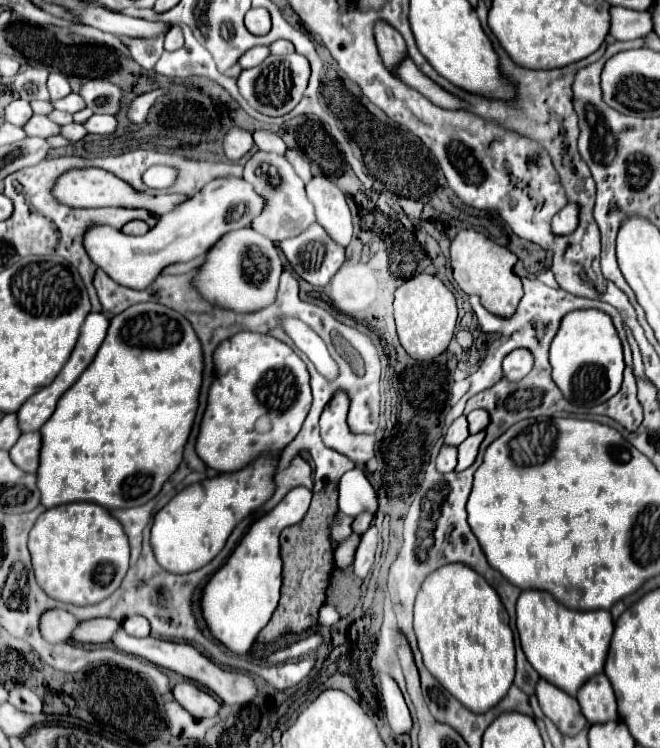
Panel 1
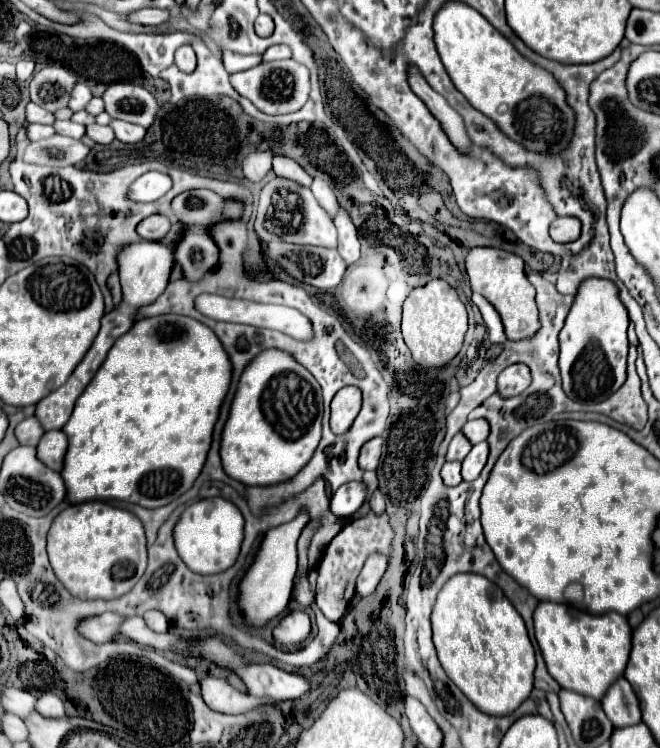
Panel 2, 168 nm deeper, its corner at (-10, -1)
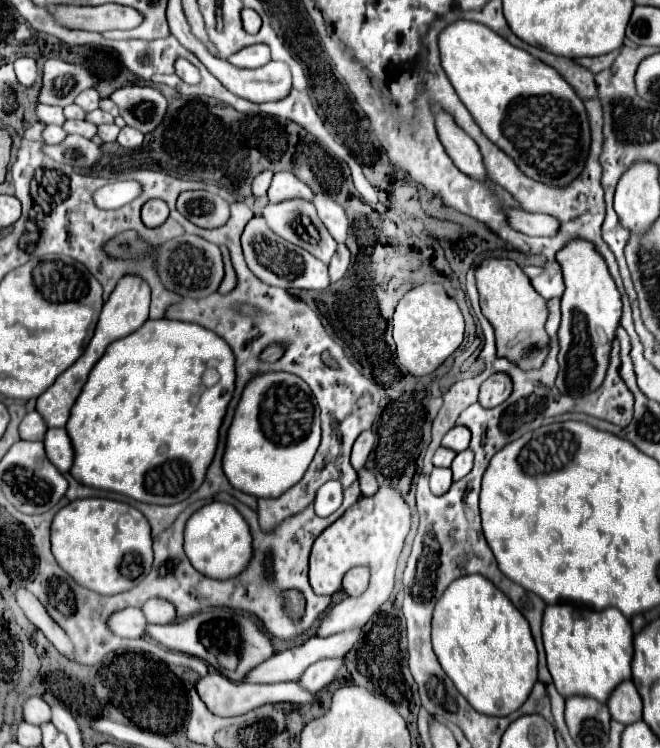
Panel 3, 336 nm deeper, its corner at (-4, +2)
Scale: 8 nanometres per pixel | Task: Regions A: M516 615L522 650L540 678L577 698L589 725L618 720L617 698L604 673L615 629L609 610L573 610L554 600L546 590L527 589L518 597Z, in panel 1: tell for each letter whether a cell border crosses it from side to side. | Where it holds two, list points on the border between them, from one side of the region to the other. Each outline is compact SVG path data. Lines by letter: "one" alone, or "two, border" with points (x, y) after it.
A: two, border (603, 673), (598, 673), (589, 679), (579, 689), (575, 697)

